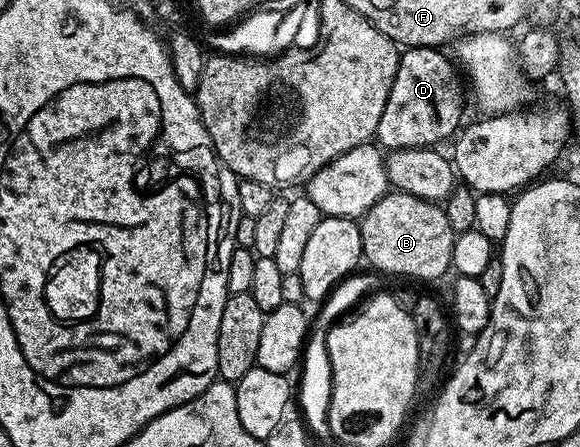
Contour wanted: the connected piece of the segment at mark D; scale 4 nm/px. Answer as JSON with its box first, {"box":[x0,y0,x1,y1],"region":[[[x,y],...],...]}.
{"box":[376,46,463,151],"region":[[[411,46],[401,51],[396,80],[392,80],[392,92],[388,92],[388,104],[384,104],[384,116],[380,116],[376,135],[379,147],[387,151],[417,146],[434,148],[442,144],[438,142],[453,139],[459,133],[463,125],[459,71],[442,53],[433,46]]]}

